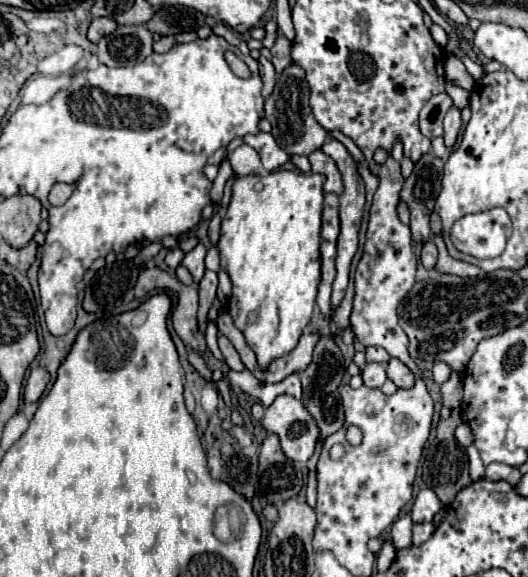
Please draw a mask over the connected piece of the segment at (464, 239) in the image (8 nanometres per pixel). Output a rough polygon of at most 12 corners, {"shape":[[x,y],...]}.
{"shape":[[497,207],[455,221],[461,253],[491,259],[503,253],[511,219]]}

